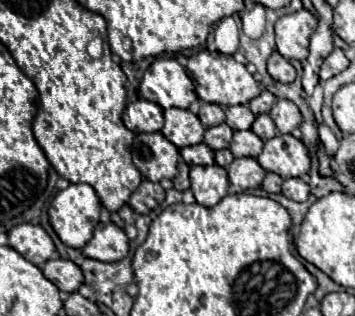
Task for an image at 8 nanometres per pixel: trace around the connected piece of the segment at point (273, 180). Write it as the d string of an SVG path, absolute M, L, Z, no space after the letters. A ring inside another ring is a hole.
M266 173L264 177L264 183L262 183L262 189L266 193L280 193L280 185L282 185L282 177L276 175L276 173Z

